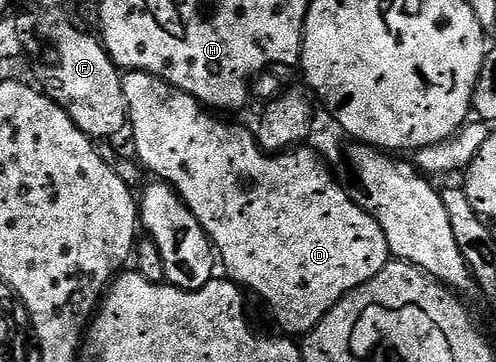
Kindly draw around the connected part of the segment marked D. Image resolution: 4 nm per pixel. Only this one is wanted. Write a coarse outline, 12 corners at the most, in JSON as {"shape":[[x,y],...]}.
{"shape":[[142,70],[136,161],[308,335],[390,262],[310,148]]}

